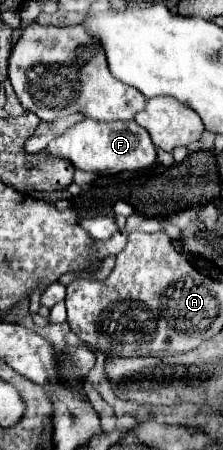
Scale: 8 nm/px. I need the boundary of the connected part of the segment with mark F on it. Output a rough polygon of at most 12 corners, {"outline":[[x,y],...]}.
{"outline":[[83,119],[43,153],[77,169],[137,171],[157,159],[135,121]]}

